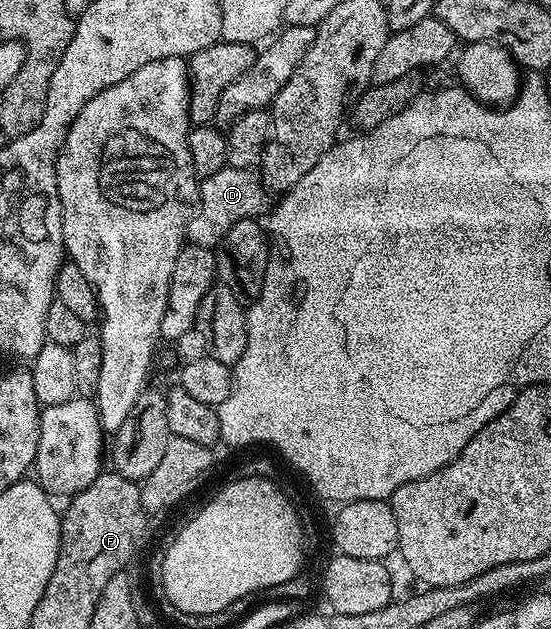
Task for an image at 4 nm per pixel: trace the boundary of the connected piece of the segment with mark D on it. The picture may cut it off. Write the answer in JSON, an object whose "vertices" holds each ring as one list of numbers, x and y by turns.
{"vertices":[[230,165,221,168,217,173,213,173,213,177,204,179,199,184,199,206,195,208,195,216,187,226,186,242,212,249,218,248,225,233,229,233,229,229,237,225,237,221,262,216,267,198,269,192,264,187,258,170]]}

